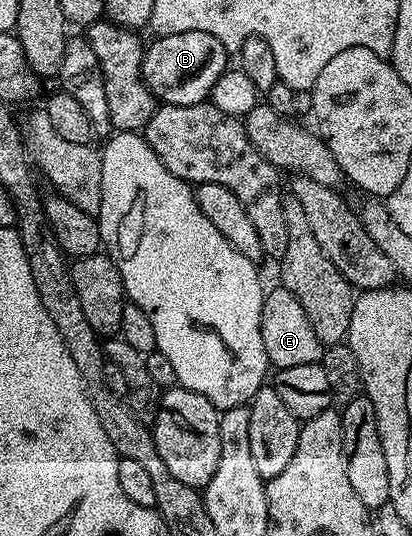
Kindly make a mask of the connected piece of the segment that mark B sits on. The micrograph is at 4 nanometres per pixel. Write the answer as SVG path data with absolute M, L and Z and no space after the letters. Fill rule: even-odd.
M178 32L161 34L147 43L142 60L142 76L157 100L166 106L189 106L209 101L218 76L229 69L230 52L210 32Z

